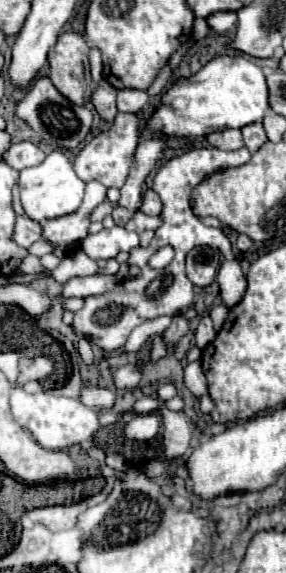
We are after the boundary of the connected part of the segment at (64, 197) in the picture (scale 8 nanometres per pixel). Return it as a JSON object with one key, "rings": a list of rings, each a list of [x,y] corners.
{"rings":[[[54,150],[52,154],[48,154],[40,166],[24,168],[18,178],[22,208],[26,216],[36,222],[44,222],[44,220],[52,220],[52,218],[76,212],[84,200],[84,186],[86,184],[76,176],[70,160],[60,150]]]}

